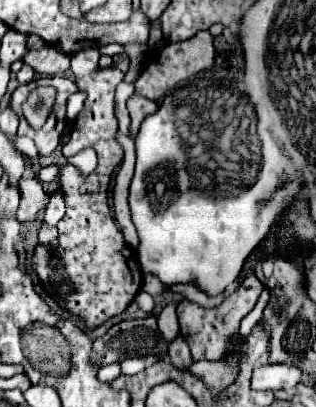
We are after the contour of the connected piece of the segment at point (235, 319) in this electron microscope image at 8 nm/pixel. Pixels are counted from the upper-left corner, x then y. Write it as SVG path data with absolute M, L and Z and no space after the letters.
M250 269L250 271L246 271L246 275L240 281L240 285L236 287L236 291L232 295L228 295L218 307L200 307L198 303L188 301L188 299L182 299L178 303L176 313L178 313L178 321L180 321L180 333L186 337L188 345L192 349L192 361L202 361L202 359L218 361L224 355L228 339L234 333L238 333L242 317L246 317L252 311L262 289L264 289L264 285L258 281L256 273Z

